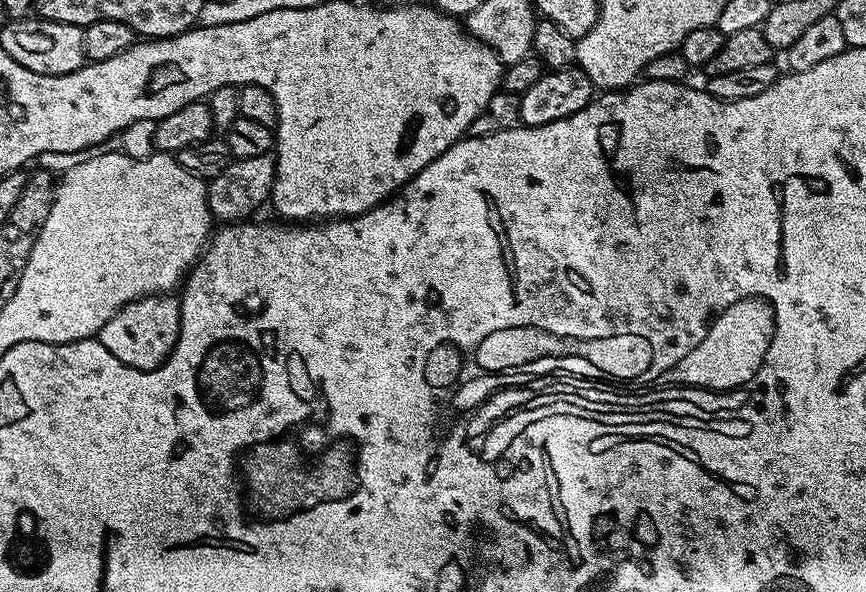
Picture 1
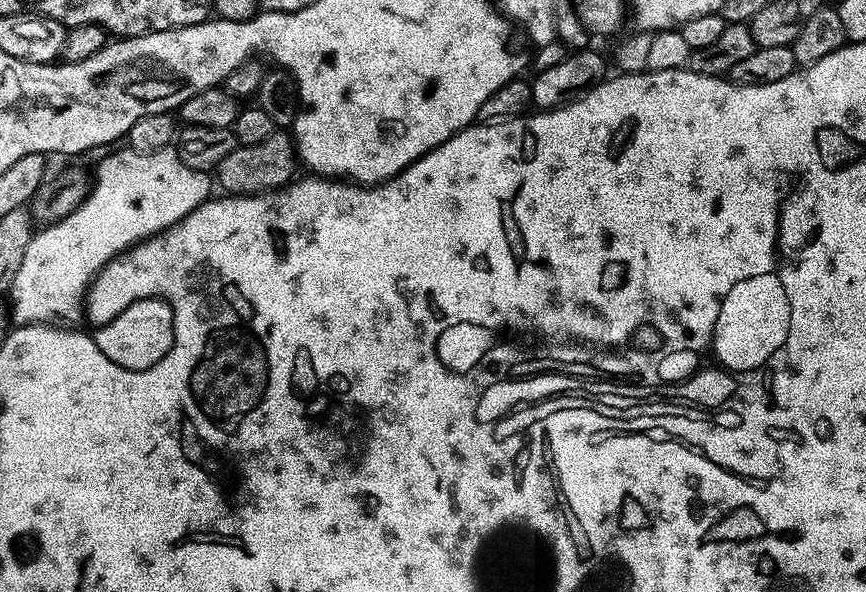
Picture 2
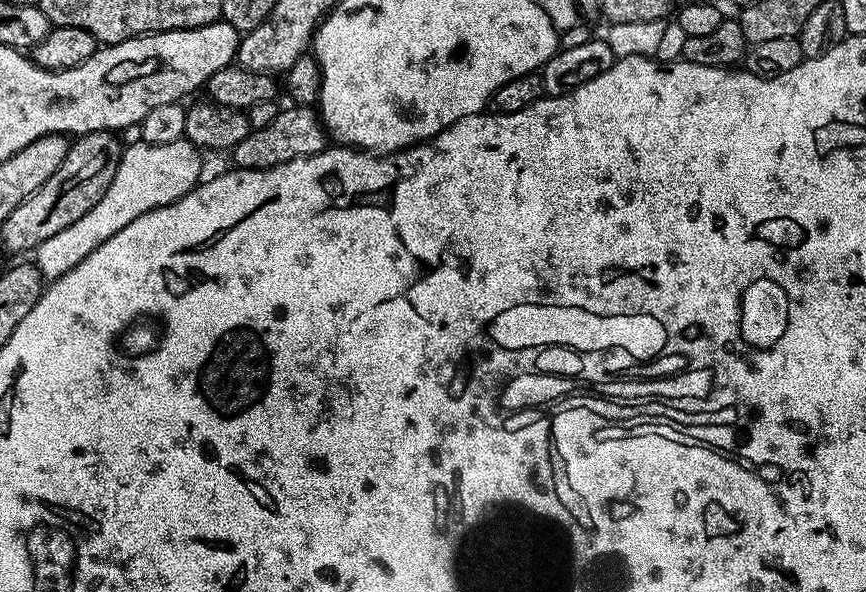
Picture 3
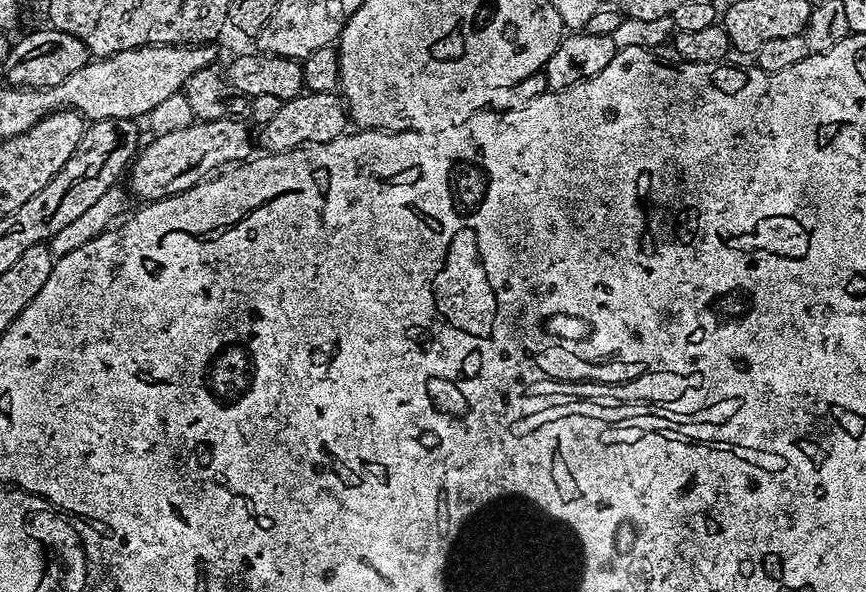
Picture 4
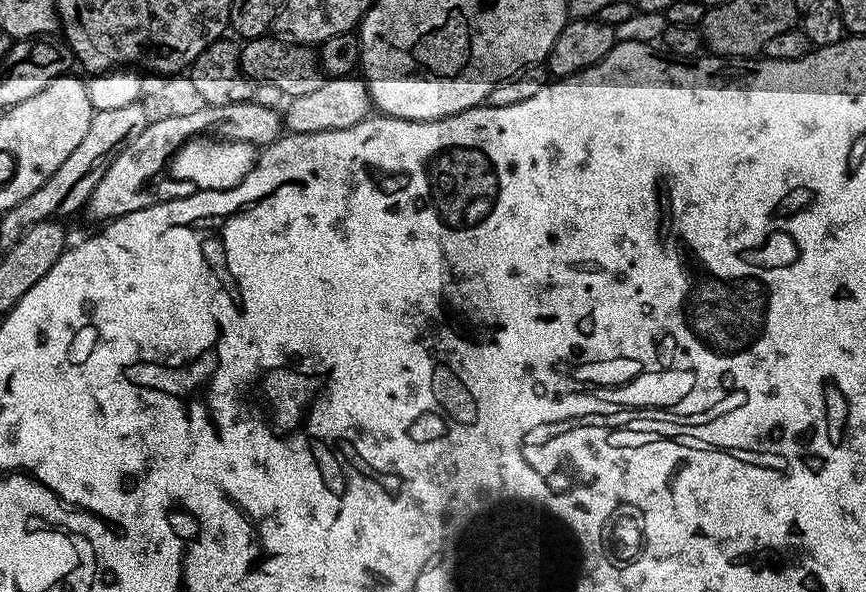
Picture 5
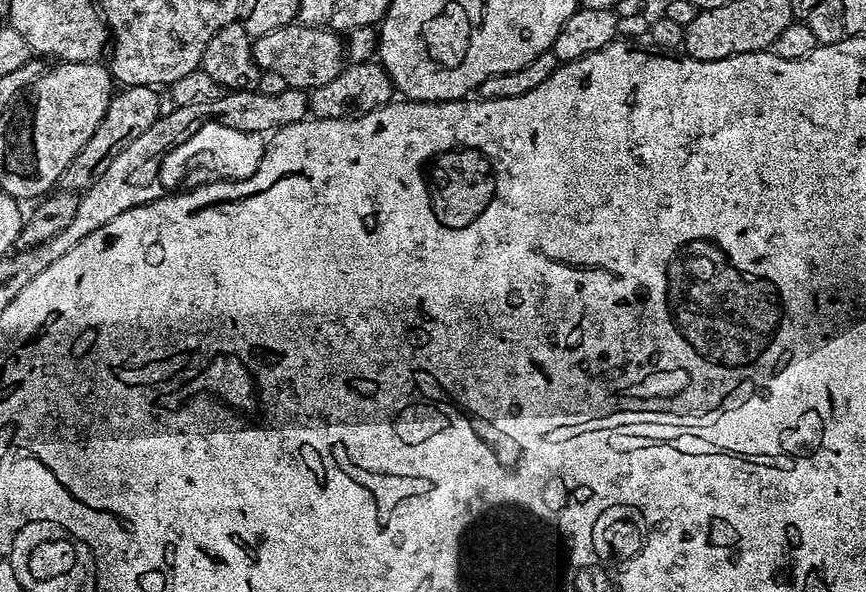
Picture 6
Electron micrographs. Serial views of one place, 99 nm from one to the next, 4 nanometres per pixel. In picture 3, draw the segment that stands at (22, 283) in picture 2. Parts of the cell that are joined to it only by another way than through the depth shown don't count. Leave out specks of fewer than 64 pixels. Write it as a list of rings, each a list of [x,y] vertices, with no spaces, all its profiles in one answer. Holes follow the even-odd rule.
[[[189,140],[170,142],[166,146],[154,146],[143,142],[135,142],[120,153],[118,170],[102,198],[74,226],[66,226],[66,230],[58,230],[54,238],[46,238],[34,249],[34,263],[36,269],[45,281],[51,282],[66,274],[86,254],[90,254],[106,238],[118,234],[122,226],[130,226],[134,218],[152,212],[167,204],[175,204],[186,193],[192,191],[201,183],[200,156],[201,153],[192,147]]]

